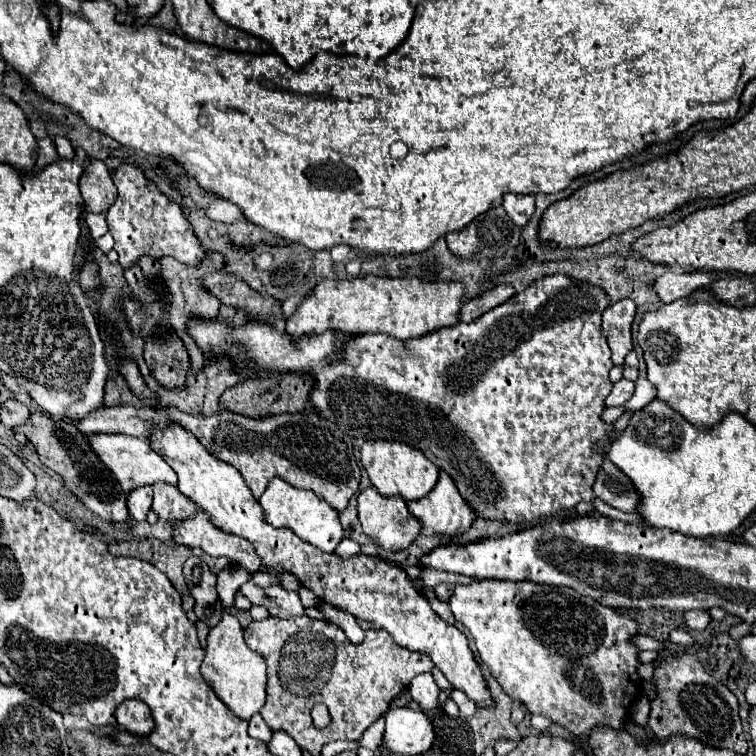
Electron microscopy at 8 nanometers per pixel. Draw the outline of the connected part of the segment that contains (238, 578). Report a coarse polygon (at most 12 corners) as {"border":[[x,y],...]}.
{"border":[[234,564],[218,574],[216,590],[226,610],[256,572]]}

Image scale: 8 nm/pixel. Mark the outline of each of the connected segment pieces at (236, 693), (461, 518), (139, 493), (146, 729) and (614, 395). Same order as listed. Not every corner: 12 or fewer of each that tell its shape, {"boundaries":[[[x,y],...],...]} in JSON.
{"boundaries":[[[238,618],[210,628],[200,672],[242,720],[266,700],[266,660]],[[440,472],[426,500],[408,502],[422,526],[458,538],[476,520]],[[152,488],[128,494],[128,510],[136,522],[146,520],[152,506]],[[124,700],[116,708],[118,724],[134,736],[154,728],[148,706]],[[622,378],[606,396],[606,408],[624,406],[634,382]]]}

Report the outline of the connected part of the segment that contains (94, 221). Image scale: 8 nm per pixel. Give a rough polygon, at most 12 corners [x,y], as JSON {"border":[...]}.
{"border":[[86,214],[92,240],[108,232],[106,214]]}

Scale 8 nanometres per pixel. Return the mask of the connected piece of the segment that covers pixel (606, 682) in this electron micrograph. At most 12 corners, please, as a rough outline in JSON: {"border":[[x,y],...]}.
{"border":[[456,584],[510,698],[574,736],[624,730],[636,620],[572,588]]}

